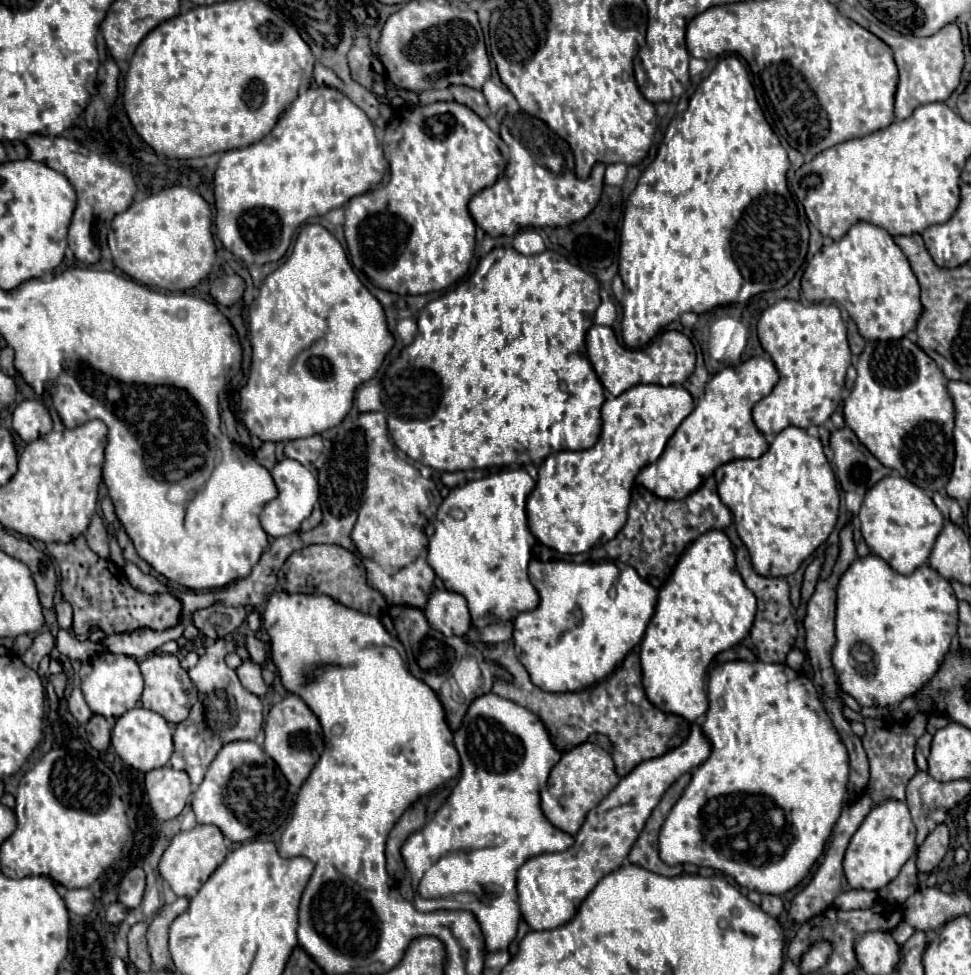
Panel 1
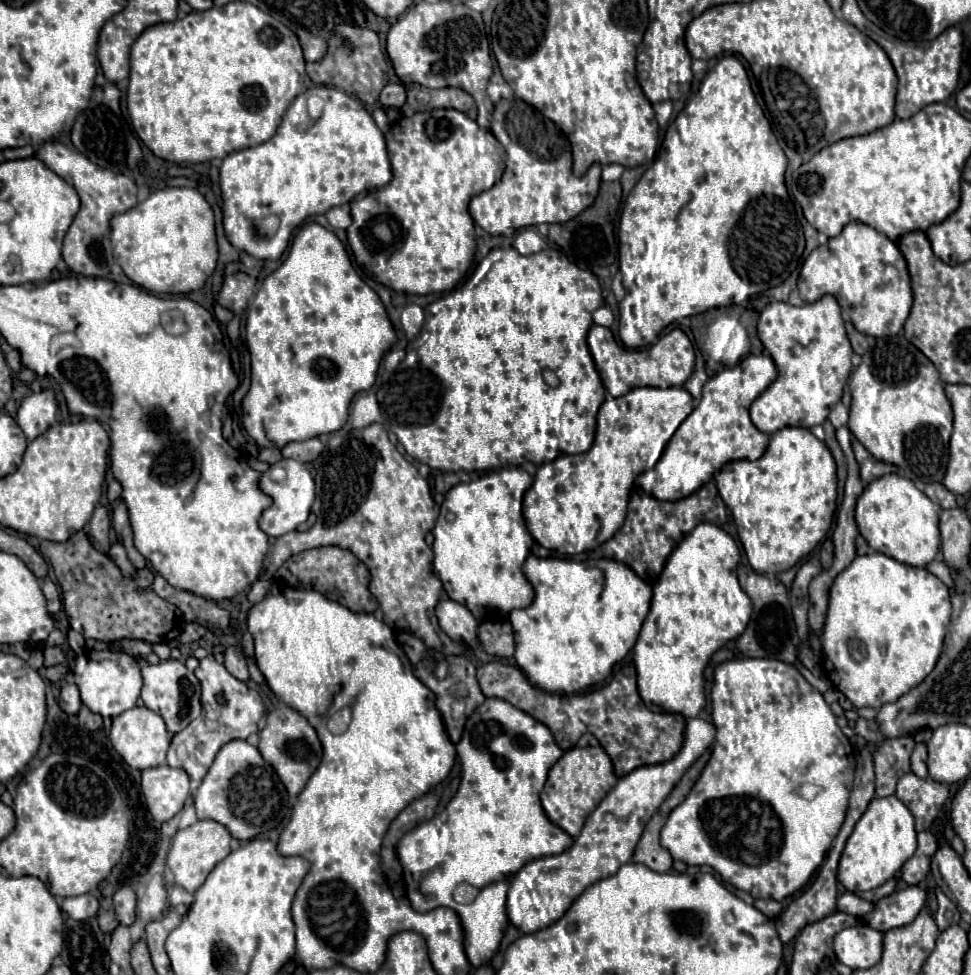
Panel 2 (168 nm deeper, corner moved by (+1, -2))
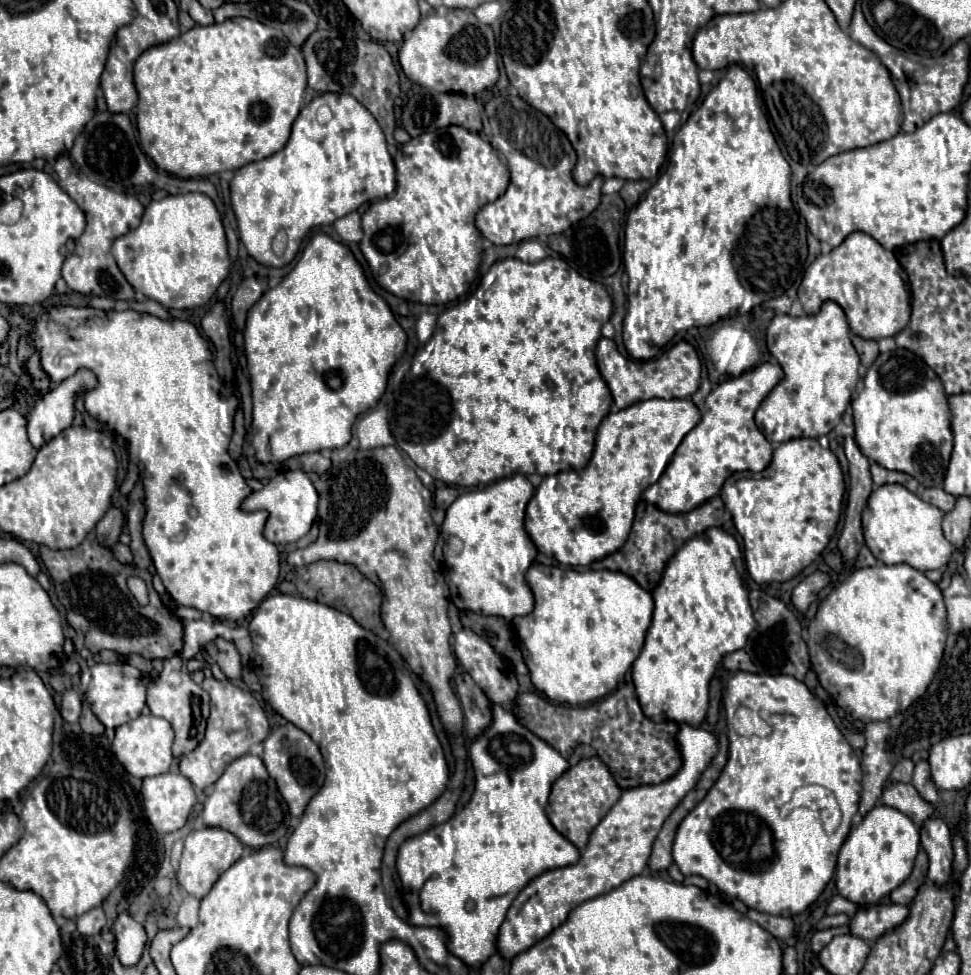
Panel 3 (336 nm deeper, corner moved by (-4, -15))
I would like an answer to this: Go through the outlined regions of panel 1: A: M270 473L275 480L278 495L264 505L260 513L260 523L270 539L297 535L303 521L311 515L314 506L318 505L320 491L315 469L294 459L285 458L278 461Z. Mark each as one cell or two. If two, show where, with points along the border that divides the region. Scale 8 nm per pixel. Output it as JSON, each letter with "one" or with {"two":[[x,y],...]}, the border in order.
{"A":"one"}

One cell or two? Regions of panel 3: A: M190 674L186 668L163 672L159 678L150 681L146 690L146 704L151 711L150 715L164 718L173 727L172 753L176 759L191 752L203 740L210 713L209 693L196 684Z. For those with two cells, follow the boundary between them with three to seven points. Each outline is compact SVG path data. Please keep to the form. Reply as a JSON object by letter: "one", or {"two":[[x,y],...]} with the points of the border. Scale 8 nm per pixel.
{"A":"one"}

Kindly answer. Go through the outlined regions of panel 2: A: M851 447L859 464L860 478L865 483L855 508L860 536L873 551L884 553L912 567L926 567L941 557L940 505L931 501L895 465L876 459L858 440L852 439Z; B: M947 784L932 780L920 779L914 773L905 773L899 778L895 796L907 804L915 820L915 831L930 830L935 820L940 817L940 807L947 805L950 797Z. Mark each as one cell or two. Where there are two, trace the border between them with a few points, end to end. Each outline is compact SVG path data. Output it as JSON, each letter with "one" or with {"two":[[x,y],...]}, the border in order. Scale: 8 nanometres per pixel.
{"A":{"two":[[899,473],[889,472],[865,484]]},"B":"one"}

